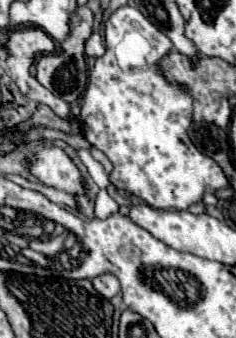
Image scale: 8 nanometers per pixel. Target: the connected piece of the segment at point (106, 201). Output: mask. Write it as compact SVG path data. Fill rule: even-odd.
M105 191L105 197L103 195L97 195L97 201L95 201L95 217L97 219L107 219L117 209L119 209L119 205L107 195L107 191Z

